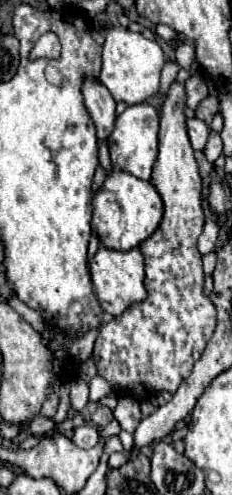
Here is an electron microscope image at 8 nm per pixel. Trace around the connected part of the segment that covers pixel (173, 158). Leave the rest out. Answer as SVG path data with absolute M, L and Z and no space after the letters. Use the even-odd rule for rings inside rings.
M175 81L165 97L161 127L159 127L159 155L153 165L151 183L159 191L163 199L163 219L157 231L145 239L139 249L145 257L145 289L147 297L139 303L129 305L119 317L113 317L109 323L99 327L99 337L95 341L95 359L99 367L99 375L107 379L115 393L127 393L137 401L147 401L149 397L167 391L175 393L185 377L191 375L193 363L201 357L207 341L215 331L215 307L211 299L203 293L203 263L201 253L197 249L197 239L203 231L203 197L201 197L201 177L197 171L197 161L193 157L193 147L187 137L185 127L185 87Z

